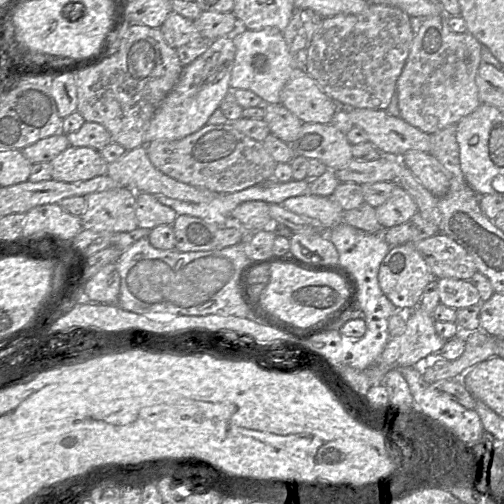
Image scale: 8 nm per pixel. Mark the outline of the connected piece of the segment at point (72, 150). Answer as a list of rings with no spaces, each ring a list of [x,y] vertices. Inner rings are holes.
[[[69,146],[51,162],[52,179],[63,182],[89,180],[107,175],[108,163],[90,147]]]

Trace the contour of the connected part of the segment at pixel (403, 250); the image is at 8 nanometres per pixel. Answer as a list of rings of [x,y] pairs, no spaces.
[[[413,243],[391,247],[382,260],[378,272],[378,282],[383,293],[400,312],[406,313],[418,306],[425,287],[433,279],[434,276]]]

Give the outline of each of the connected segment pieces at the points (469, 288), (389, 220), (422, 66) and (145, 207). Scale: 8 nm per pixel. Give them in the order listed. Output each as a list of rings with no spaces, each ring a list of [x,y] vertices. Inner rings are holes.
[[[455,278],[437,279],[440,303],[460,309],[483,302],[478,290],[469,280]]]
[[[396,182],[390,197],[375,211],[382,228],[388,229],[407,222],[418,211],[418,207],[412,196]]]
[[[441,14],[423,19],[397,80],[399,117],[427,134],[457,124],[481,104],[475,79],[482,45],[468,32],[453,32],[447,17]]]
[[[136,194],[138,227],[153,229],[160,225],[172,225],[177,216],[173,209],[161,204],[155,195]]]

